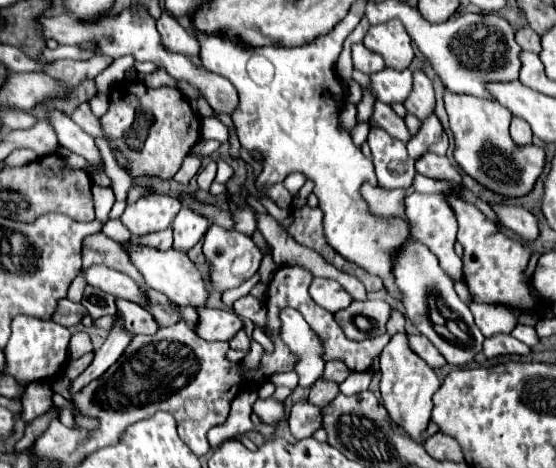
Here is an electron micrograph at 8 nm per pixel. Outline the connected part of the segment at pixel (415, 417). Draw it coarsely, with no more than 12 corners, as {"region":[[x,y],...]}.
{"region":[[397,333],[379,357],[389,419],[425,443],[435,371]]}

